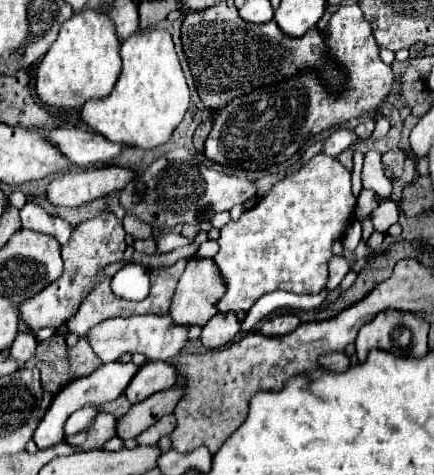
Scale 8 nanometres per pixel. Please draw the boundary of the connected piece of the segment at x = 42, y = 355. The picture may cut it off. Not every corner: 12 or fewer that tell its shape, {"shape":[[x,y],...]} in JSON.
{"shape":[[62,334],[38,342],[34,366],[42,388],[56,394],[70,370]]}

